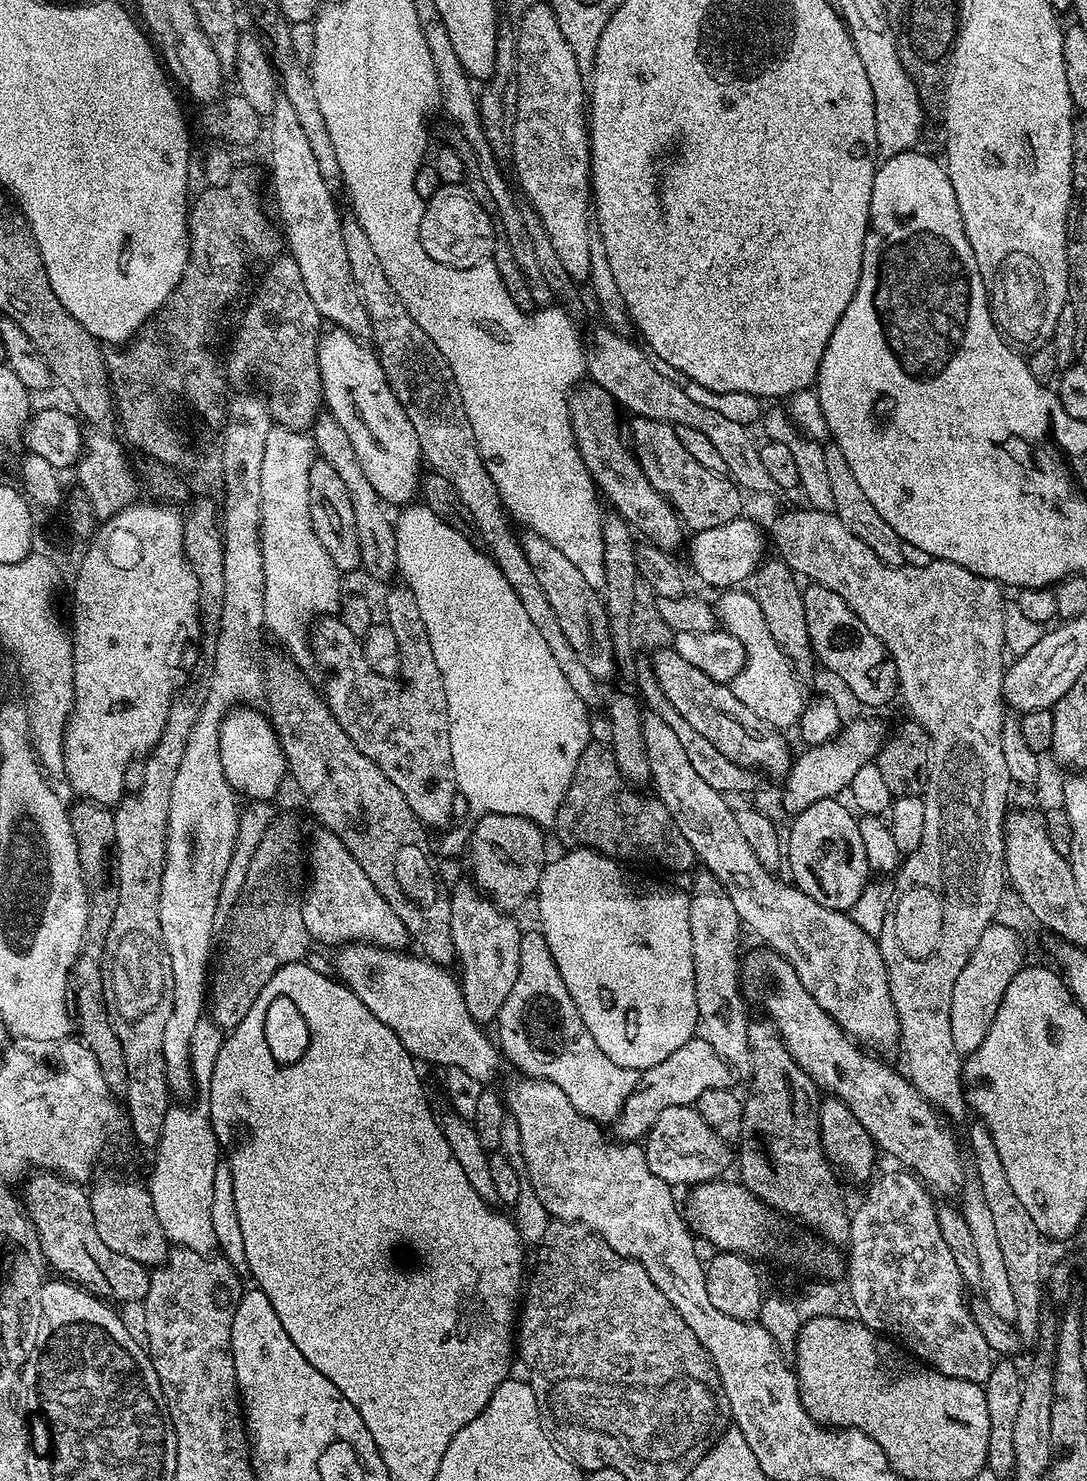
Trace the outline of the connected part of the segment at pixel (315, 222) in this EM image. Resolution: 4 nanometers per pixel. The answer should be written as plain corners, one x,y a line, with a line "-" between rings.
278,98
274,102
274,110
266,124
266,140
267,136
268,152
272,155
272,192
276,195
276,208
280,211
280,224
284,227
284,240
288,243
287,251
294,262
298,262
298,270
302,270
302,282
306,286
306,294
310,294
310,302
314,302
321,321
346,330
359,340
371,341
370,318
362,306
358,286
354,286
354,274
350,274
350,261
346,259
346,245
342,242
342,214
336,210
336,204
332,201
333,189
326,186
322,173
318,171
314,150
310,150
306,133
302,131
302,126
298,126
298,114
294,114
294,106
290,106
288,100

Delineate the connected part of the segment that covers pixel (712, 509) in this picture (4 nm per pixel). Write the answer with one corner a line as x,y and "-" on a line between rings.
641,416
631,422
630,447
637,464
642,466
650,486
665,496
673,512
679,514
685,529
693,533
714,530
714,526
726,526
726,522
741,515
741,489
727,475
699,465
675,436
673,425

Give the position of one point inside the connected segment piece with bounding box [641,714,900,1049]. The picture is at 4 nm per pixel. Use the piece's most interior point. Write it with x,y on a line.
841,966

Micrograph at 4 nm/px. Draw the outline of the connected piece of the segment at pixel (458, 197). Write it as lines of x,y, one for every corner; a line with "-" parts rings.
441,184
426,201
420,223
420,241
422,250
426,250
434,262
451,268
480,264
491,257
497,239
498,228
493,217
464,184

